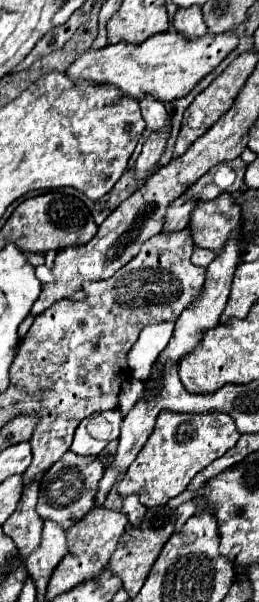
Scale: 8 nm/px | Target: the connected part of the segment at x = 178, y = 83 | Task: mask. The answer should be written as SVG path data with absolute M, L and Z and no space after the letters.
M162 32L154 34L142 44L118 42L108 44L100 50L86 50L80 54L76 62L72 62L66 70L66 76L72 82L86 80L94 86L110 84L122 90L122 94L140 100L144 96L154 96L160 102L170 102L186 96L210 70L214 70L238 44L238 38L232 32L224 34L204 34L196 40L186 40L178 32Z

